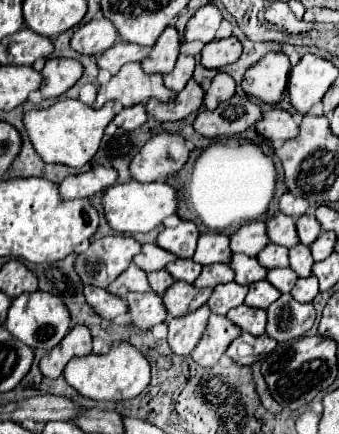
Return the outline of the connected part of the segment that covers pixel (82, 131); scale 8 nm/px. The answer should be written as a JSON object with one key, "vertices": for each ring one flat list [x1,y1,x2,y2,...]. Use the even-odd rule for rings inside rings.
{"vertices":[[60,99,48,109,32,109,24,115,26,133,44,163,62,163,68,167,84,167,100,147,106,125,114,119,114,103,108,101,100,109,80,103,78,99]]}

